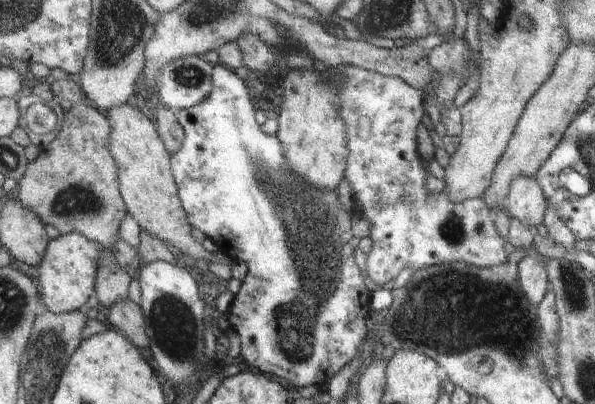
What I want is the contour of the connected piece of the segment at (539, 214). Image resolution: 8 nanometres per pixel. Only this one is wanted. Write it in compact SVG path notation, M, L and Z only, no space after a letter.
M517 177L512 182L505 202L511 217L525 226L539 226L544 222L547 199L534 177Z

